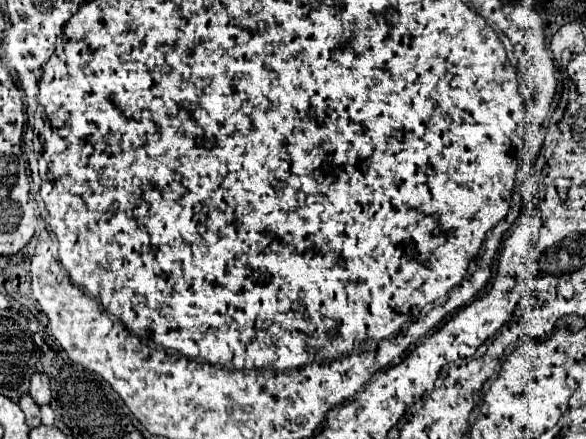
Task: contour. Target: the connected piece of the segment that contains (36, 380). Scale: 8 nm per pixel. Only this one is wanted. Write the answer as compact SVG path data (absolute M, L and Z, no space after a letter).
M33 373L31 377L31 387L29 387L29 395L35 399L37 405L49 403L51 401L51 391L49 391L49 377L45 373Z

